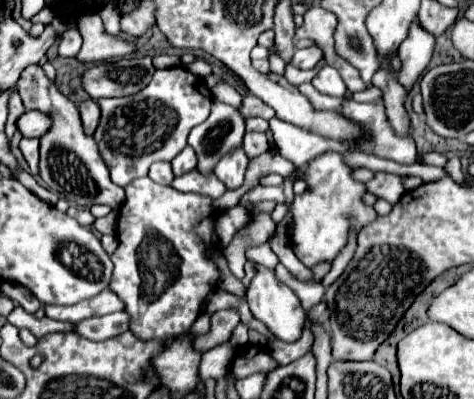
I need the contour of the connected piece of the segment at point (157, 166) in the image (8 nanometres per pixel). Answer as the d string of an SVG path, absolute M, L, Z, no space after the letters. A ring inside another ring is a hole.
M155 162L151 168L149 168L149 178L157 184L169 184L173 182L173 170L171 170L171 164L169 162Z

